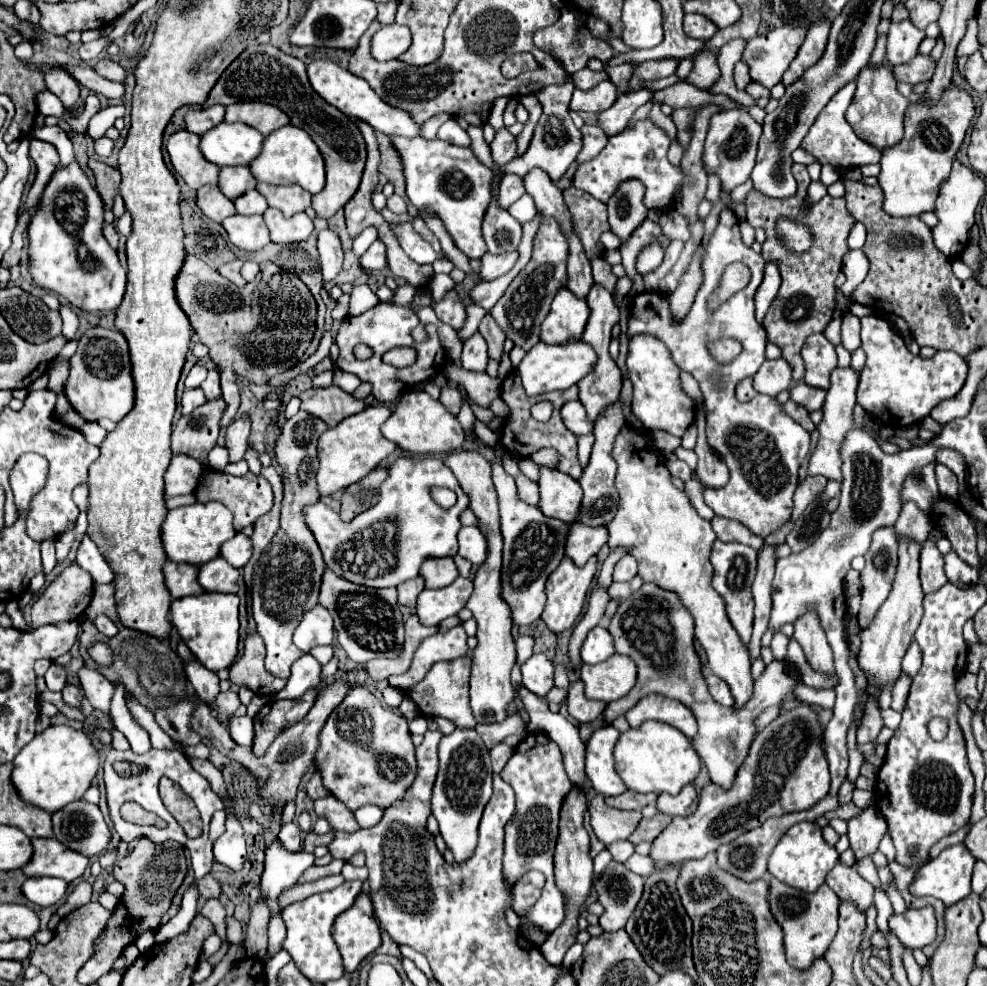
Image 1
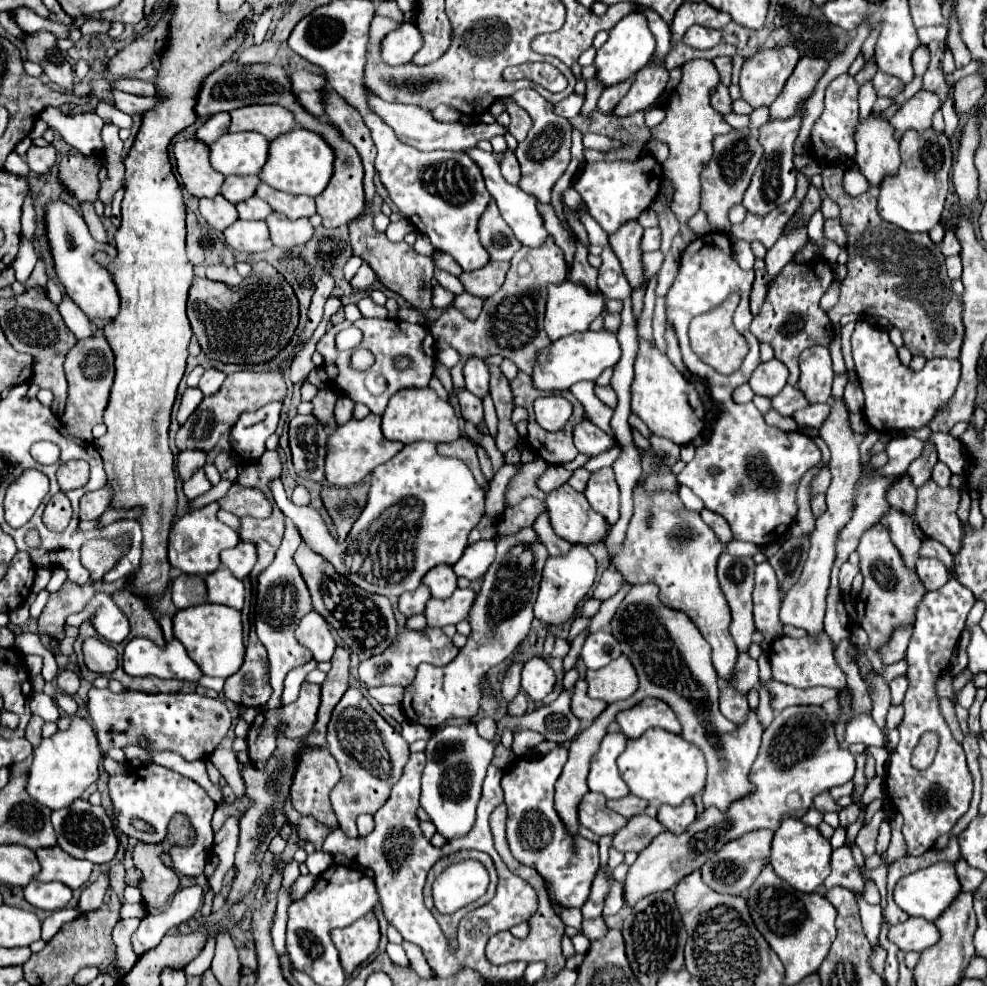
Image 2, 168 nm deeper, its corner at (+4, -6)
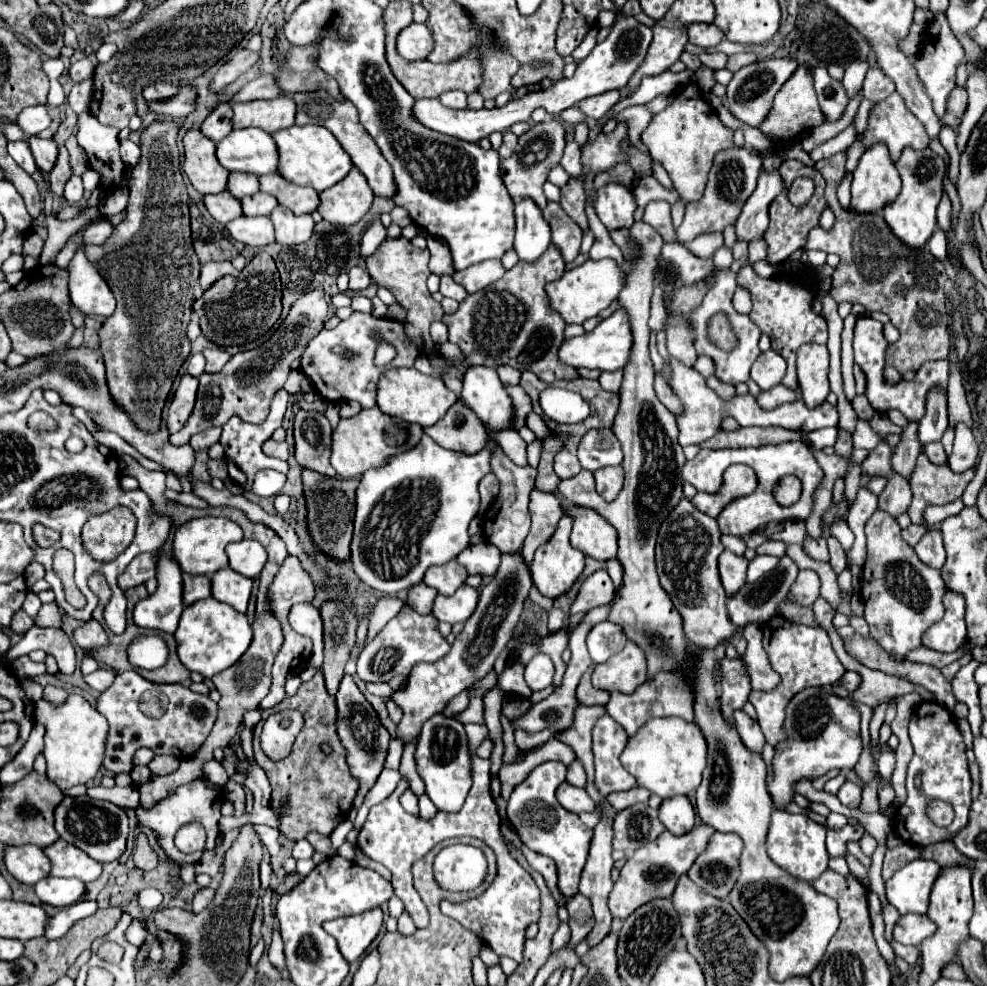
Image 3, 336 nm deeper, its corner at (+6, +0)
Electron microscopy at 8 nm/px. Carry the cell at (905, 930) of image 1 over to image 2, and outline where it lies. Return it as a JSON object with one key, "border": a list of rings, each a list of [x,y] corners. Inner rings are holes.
{"border":[[[908,918],[906,922],[892,926],[888,932],[888,940],[904,952],[922,952],[928,946],[934,946],[938,938],[940,934],[936,926],[924,918]]]}

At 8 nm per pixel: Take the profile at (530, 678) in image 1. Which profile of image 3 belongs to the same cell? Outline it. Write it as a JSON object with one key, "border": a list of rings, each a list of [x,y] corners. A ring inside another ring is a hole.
{"border":[[[536,654],[528,666],[526,666],[526,672],[524,672],[524,678],[526,678],[526,684],[532,688],[532,690],[542,690],[546,686],[552,684],[552,678],[554,678],[554,664],[550,660],[550,656],[546,654]]]}

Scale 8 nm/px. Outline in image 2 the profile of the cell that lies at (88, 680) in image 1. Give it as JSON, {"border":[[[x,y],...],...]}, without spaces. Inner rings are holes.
{"border":[[[92,688],[88,696],[90,718],[104,756],[110,748],[138,744],[138,740],[144,736],[158,752],[176,752],[190,762],[206,760],[218,748],[232,724],[230,710],[222,700],[212,700],[200,694],[146,694],[138,690],[122,690],[114,694],[108,688]]]}

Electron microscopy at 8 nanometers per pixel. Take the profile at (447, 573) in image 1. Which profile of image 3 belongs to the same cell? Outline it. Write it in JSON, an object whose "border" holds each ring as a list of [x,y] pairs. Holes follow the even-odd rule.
{"border":[[[452,560],[446,566],[428,568],[426,576],[424,576],[424,584],[436,588],[438,594],[452,596],[456,592],[456,588],[460,588],[464,584],[466,576],[468,576],[466,568],[462,568],[456,560]]]}

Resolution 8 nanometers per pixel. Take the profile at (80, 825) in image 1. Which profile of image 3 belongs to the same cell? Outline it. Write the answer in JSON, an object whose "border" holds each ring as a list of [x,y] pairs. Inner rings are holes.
{"border":[[[64,796],[54,810],[56,832],[62,840],[78,846],[96,862],[114,862],[122,856],[128,838],[128,818],[122,808],[106,800],[94,800],[90,796]]]}

